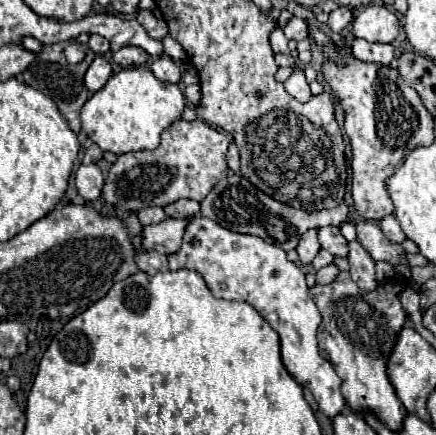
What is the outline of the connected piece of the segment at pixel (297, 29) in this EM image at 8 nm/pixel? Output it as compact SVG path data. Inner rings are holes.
M292 17L288 21L288 25L284 27L284 35L288 39L296 39L296 41L302 41L308 37L308 25L304 19L298 19L298 17Z

